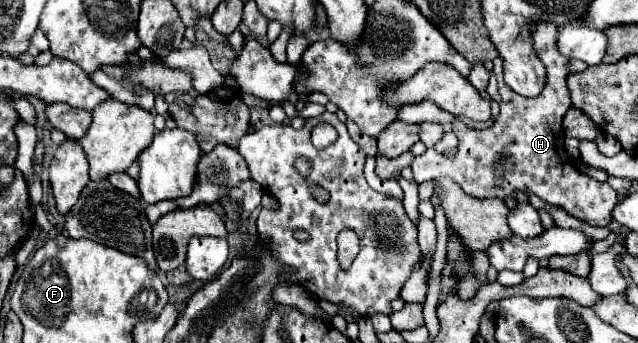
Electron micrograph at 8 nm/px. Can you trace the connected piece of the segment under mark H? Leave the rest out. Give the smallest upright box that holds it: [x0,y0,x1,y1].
[411,21,617,227]

